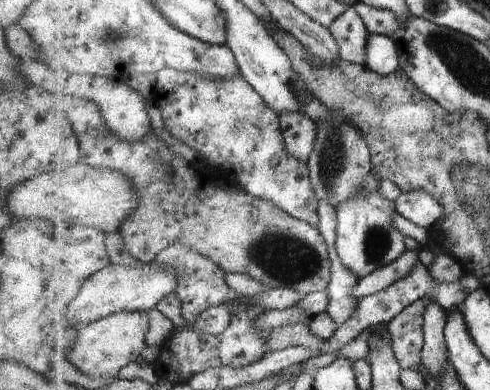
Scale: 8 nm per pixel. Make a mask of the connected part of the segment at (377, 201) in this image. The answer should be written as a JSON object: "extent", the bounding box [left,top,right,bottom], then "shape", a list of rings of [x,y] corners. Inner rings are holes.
{"extent":[336,171,409,278],"shape":[[[371,171],[354,196],[337,207],[336,248],[343,265],[359,278],[397,261],[409,249],[409,240],[395,226],[395,203],[379,193],[380,178]]]}

